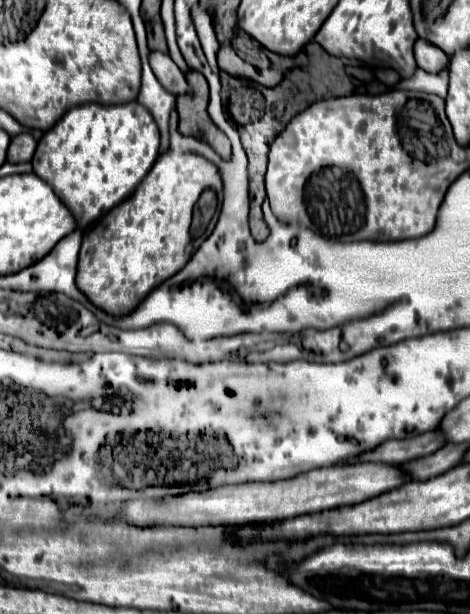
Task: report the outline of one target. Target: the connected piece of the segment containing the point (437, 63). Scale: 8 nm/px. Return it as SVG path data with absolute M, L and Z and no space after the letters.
M418 38L416 44L414 44L414 58L416 58L416 64L422 70L432 72L432 74L440 72L448 64L446 54L438 46L434 46L434 44L430 44L428 40L422 40L422 38Z

